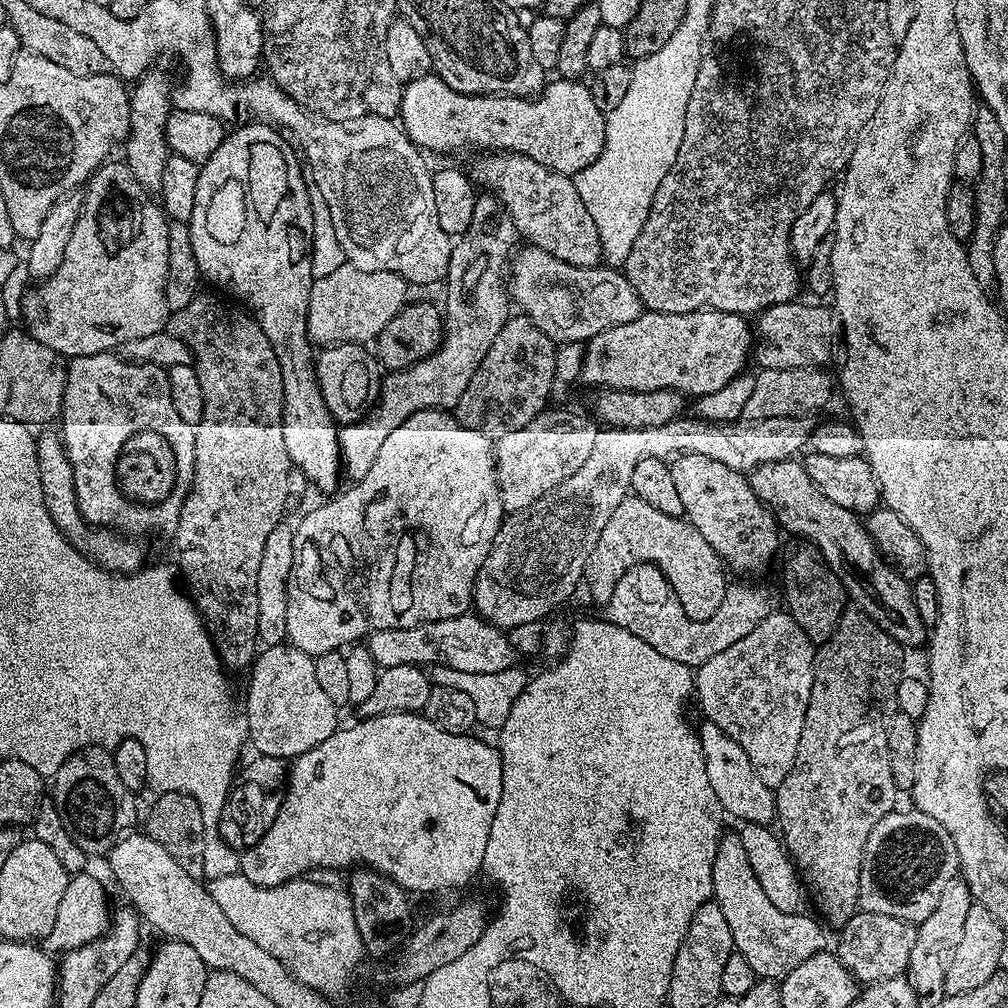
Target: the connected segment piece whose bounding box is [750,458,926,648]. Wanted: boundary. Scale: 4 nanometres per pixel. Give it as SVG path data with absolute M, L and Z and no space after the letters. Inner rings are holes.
M799 459L766 462L750 473L750 483L754 494L758 494L760 501L775 514L776 523L785 533L793 532L796 538L803 538L814 544L824 555L834 574L838 574L847 599L855 607L861 608L871 620L878 622L878 626L882 626L886 634L893 636L901 646L908 647L909 644L910 647L916 648L920 643L920 647L925 643L926 626L914 606L911 583L903 580L896 573L895 568L885 560L882 553L876 549L876 543L870 538L865 521L857 513L846 510L846 506L838 506L838 502L830 502L830 498L826 498L826 494L822 494L822 490L814 486L814 482L806 474L803 463Z

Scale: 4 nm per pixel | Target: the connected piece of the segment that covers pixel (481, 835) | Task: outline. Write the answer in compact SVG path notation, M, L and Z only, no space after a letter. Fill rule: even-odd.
M391 712L381 716L357 719L357 724L349 728L341 727L333 736L326 738L314 750L295 757L291 761L284 799L280 809L266 834L254 847L247 849L240 860L239 871L250 882L263 888L273 888L291 880L307 877L315 868L348 868L363 866L373 868L383 876L398 882L405 892L444 892L447 888L460 888L468 884L476 875L481 875L486 854L486 838L490 838L490 822L494 822L494 810L498 810L498 798L502 798L502 758L499 747L487 744L484 740L475 740L475 735L447 732L437 726L431 718L419 712Z

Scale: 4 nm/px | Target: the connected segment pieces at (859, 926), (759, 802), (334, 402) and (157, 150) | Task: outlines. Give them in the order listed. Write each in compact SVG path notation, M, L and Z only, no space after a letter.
M857 911L839 929L840 961L860 982L875 982L905 975L910 962L910 950L914 950L917 925L908 924L902 918L890 918L890 914L874 914Z
M705 719L698 728L702 754L706 758L706 778L710 778L710 787L718 794L718 802L725 813L737 816L744 824L771 825L776 820L776 793L758 778L746 750L730 738L714 722Z
M334 344L323 349L324 352L315 357L316 378L322 392L322 398L336 419L337 425L354 424L357 420L364 419L365 412L372 407L382 383L382 365L371 351L367 352L364 344Z
M149 70L131 85L128 94L130 106L130 126L128 139L123 141L123 163L128 165L130 174L138 178L138 182L149 194L159 193L162 186L162 170L166 166L166 158L170 155L164 127L169 114L174 110L170 95L170 84L167 84L156 70Z

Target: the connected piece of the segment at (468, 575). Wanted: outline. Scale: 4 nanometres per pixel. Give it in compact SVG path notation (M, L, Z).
M447 411L419 412L406 418L406 422L398 426L398 430L393 430L386 437L386 442L382 442L382 450L378 450L378 458L374 458L374 466L366 470L361 480L355 481L348 487L352 488L345 487L339 494L325 499L328 500L325 504L310 509L301 518L300 525L298 523L295 525L293 569L290 570L288 582L287 643L302 650L307 656L315 658L327 652L347 649L378 630L402 630L426 622L469 615L474 604L476 575L482 562L486 562L488 551L492 549L494 534L498 534L500 524L506 515L500 497L500 479L496 476L496 449L493 437L462 426L457 422L455 415Z

